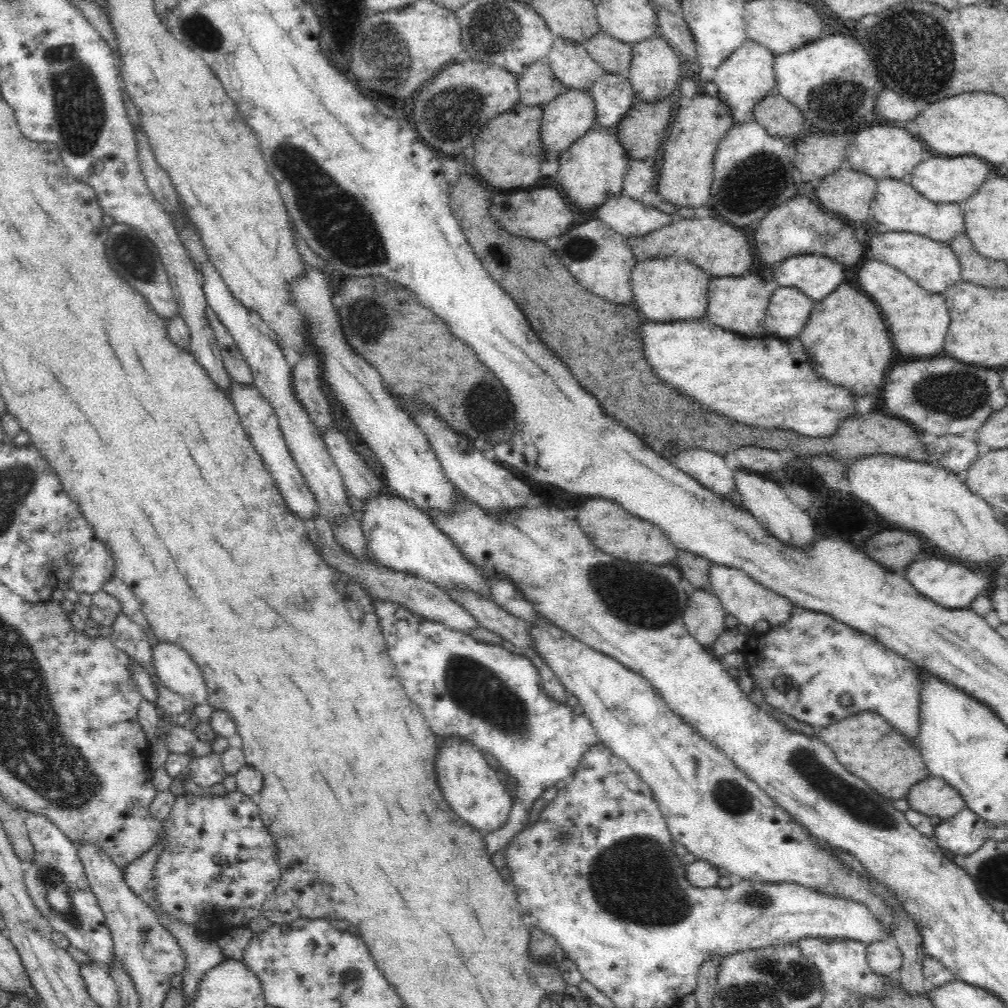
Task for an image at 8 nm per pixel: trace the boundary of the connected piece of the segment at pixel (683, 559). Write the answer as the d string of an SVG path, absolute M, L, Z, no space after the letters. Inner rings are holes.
M677 550L672 564L678 567L684 581L692 585L695 590L708 592L712 590L709 575L710 561L686 550Z

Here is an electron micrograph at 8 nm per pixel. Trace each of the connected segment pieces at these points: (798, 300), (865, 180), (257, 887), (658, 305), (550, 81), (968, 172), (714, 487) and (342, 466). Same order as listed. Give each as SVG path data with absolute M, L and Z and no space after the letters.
M792 286L778 287L771 294L765 315L765 335L776 338L797 338L806 327L814 301Z
M843 167L815 182L818 186L815 195L823 210L832 212L846 221L854 222L854 224L856 222L869 223L868 217L871 216L871 202L875 195L876 181L876 178L872 178L868 174Z
M235 792L226 796L204 796L183 793L178 795L169 816L162 821L158 842L166 839L164 851L154 865L153 882L155 897L160 909L174 919L184 921L196 929L201 924L199 919L215 919L231 908L259 909L280 884L280 863L276 862L275 841L264 827L256 799Z
M648 256L636 262L630 272L632 303L644 315L646 321L677 322L705 317L709 299L711 276L693 262L674 256Z
M546 57L533 62L517 78L519 103L524 106L544 106L551 102L564 87L553 75Z
M934 156L920 162L911 172L907 181L930 202L961 203L979 189L979 186L986 181L988 176L987 162L976 156L956 156L956 158L946 158L946 156Z
M693 447L671 457L671 461L714 494L722 498L737 498L734 469L726 465L724 455Z
M333 425L321 434L321 438L342 475L345 488L350 490L356 500L364 503L370 496L385 492L380 478L354 451L346 434L339 432Z

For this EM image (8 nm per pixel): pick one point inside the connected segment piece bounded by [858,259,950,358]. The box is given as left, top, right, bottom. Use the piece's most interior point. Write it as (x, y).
(918, 321)

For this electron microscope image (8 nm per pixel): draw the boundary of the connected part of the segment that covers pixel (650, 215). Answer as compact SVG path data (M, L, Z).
M619 195L606 199L606 202L601 203L596 209L595 214L605 225L608 225L614 232L621 234L624 238L644 236L644 234L654 232L675 220L670 215L662 213L658 207L646 207L630 196L622 197Z

